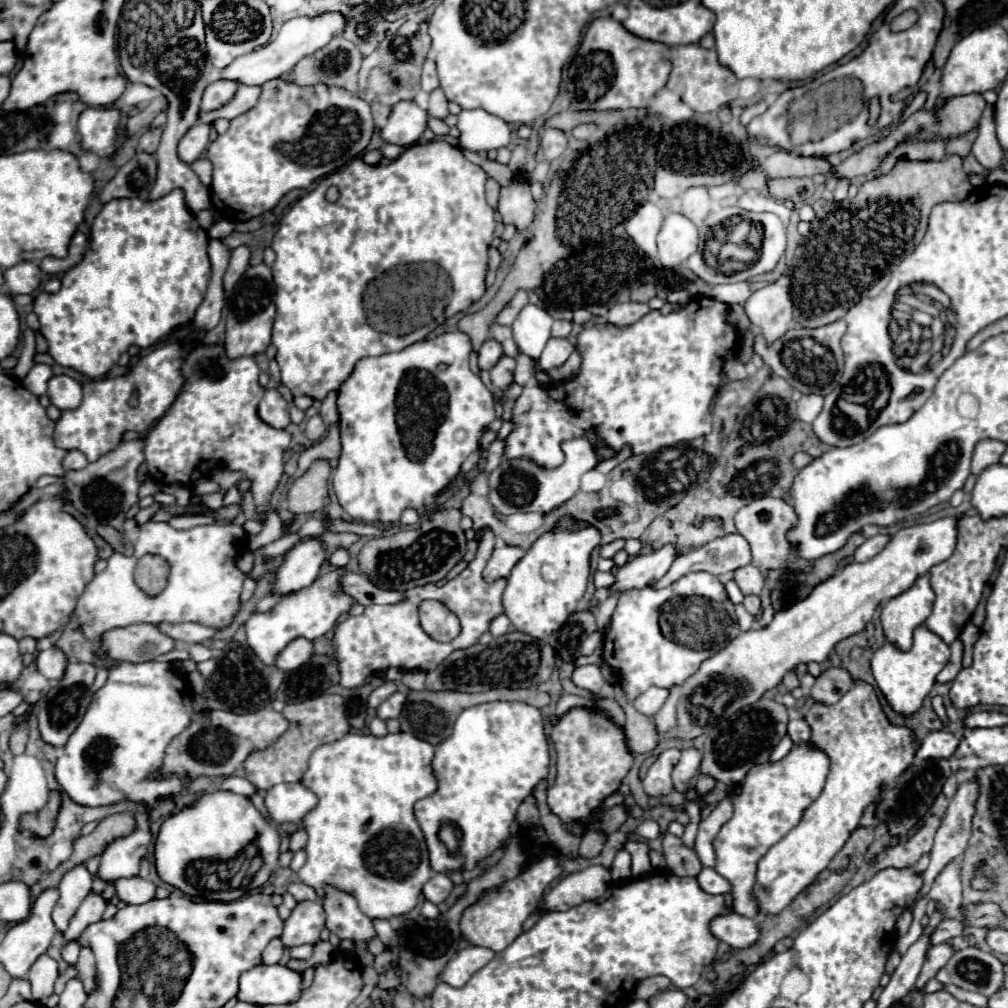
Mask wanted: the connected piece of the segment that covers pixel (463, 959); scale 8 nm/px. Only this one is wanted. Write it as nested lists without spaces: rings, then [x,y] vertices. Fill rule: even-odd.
[[[469,946],[457,952],[455,958],[449,960],[445,966],[445,982],[449,986],[461,988],[479,968],[483,968],[495,956],[493,950],[481,946]]]

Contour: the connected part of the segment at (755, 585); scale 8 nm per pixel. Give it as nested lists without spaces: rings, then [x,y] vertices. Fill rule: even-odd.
[[[749,564],[735,570],[735,582],[743,594],[761,594],[765,578],[755,564]]]

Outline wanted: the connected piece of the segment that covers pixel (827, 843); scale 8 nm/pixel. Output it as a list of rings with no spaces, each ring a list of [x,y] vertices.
[[[855,680],[853,688],[837,702],[837,704],[821,704],[815,702],[809,712],[805,714],[805,720],[813,728],[811,742],[821,748],[831,758],[831,770],[825,782],[825,788],[821,796],[803,812],[801,822],[775,846],[769,848],[769,852],[759,860],[757,866],[757,882],[753,888],[753,896],[759,902],[759,916],[777,914],[785,906],[791,904],[791,900],[805,890],[821,870],[825,870],[831,862],[831,858],[843,848],[851,832],[857,828],[863,810],[879,798],[879,794],[913,762],[917,752],[917,736],[907,726],[895,726],[889,722],[889,718],[883,712],[883,706],[875,694],[875,688],[863,680]]]

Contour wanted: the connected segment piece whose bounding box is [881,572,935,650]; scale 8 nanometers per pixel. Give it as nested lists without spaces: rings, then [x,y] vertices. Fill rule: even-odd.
[[[927,572],[927,574],[919,576],[909,590],[901,592],[899,596],[895,596],[893,600],[887,600],[887,602],[883,604],[881,624],[883,624],[885,638],[887,638],[889,642],[893,642],[897,648],[909,650],[911,640],[913,640],[913,630],[927,620],[927,616],[931,614],[931,608],[933,608],[933,600],[935,600],[935,592],[933,592],[933,588],[931,588],[931,584],[929,584],[929,572]]]

